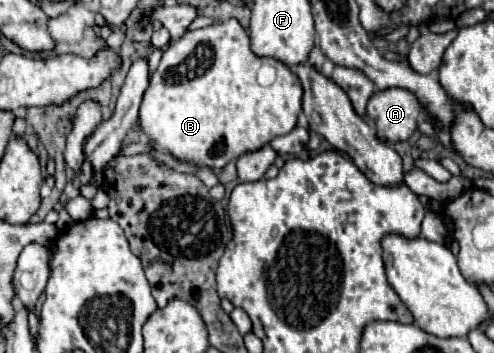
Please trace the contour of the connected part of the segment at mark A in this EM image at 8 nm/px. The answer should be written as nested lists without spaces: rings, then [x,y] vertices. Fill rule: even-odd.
[[[405,88],[377,90],[367,104],[367,120],[387,142],[407,140],[417,130],[419,112],[417,96]]]

